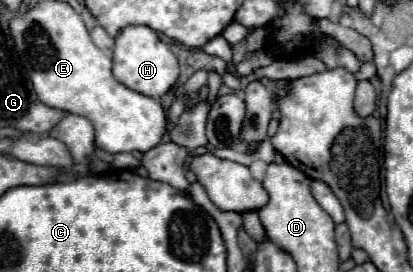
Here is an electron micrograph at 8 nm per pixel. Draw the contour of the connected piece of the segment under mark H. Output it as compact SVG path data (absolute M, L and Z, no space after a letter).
M130 25L130 27L124 27L122 35L116 37L112 73L128 89L158 99L176 83L180 71L178 71L176 55L158 37L158 33L154 29L150 29L146 25Z

